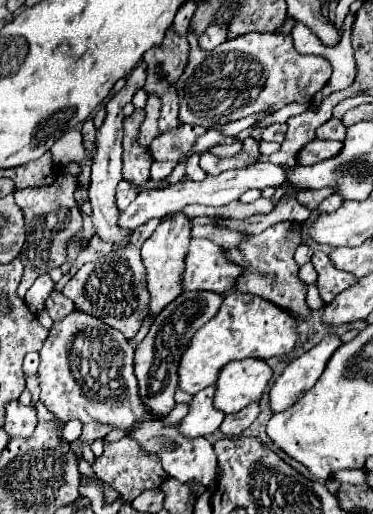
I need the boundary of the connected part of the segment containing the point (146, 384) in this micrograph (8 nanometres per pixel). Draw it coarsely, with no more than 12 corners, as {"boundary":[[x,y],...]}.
{"boundary":[[181,292],[135,346],[151,414],[175,406],[177,362],[223,302]]}

